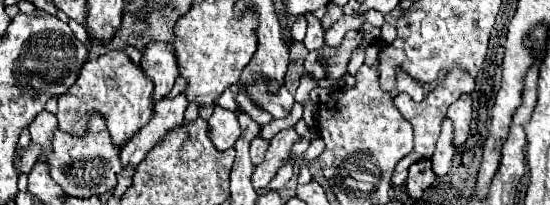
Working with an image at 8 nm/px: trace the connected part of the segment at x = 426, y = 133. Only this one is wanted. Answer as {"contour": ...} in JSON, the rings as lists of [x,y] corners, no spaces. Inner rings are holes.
{"contour":[[[455,68],[455,70],[451,70],[451,72],[443,78],[443,82],[441,82],[439,86],[435,86],[435,88],[425,96],[423,102],[413,102],[407,94],[399,94],[399,96],[395,98],[395,106],[397,106],[399,112],[411,122],[411,126],[413,126],[413,130],[415,130],[415,148],[413,148],[411,154],[407,154],[405,158],[401,158],[401,162],[395,166],[395,172],[393,172],[393,186],[403,186],[403,184],[405,184],[405,180],[407,180],[407,170],[409,170],[409,166],[411,166],[413,162],[417,162],[417,160],[421,160],[421,158],[431,158],[431,156],[433,156],[433,152],[435,152],[435,142],[437,142],[439,132],[441,132],[441,120],[445,118],[449,104],[453,104],[455,100],[459,100],[461,94],[471,94],[473,88],[475,88],[475,80],[473,80],[471,76],[467,76],[463,70]]]}

